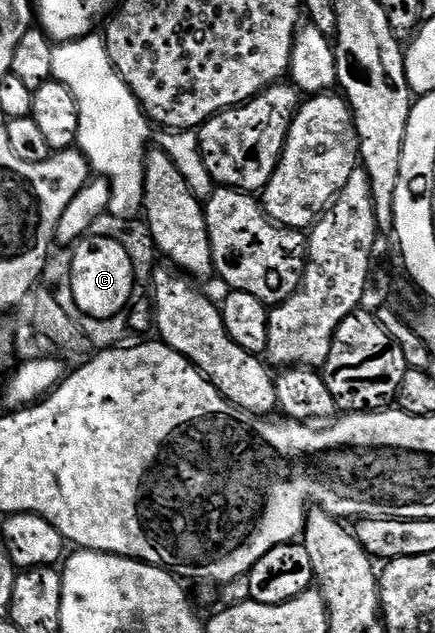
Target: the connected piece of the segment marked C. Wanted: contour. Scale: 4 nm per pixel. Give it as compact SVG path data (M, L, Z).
M87 235L79 239L72 247L68 276L70 295L83 316L104 320L127 310L133 293L134 269L119 238Z

